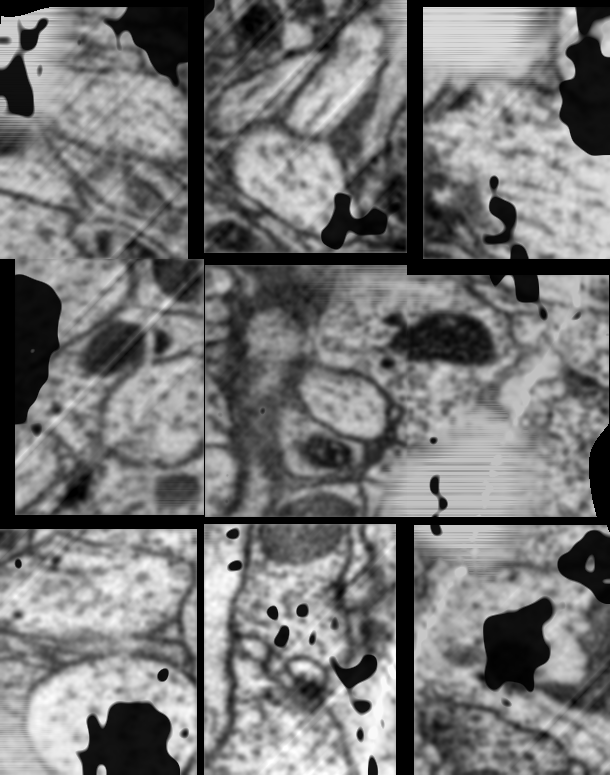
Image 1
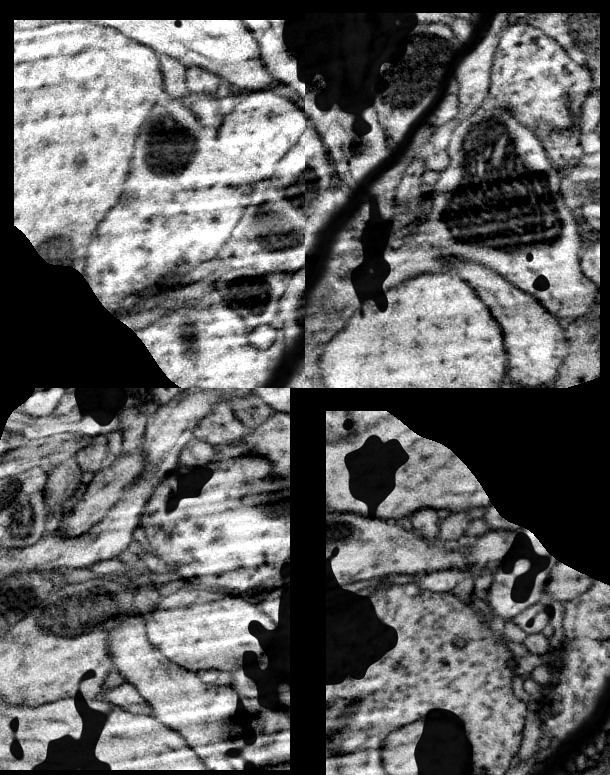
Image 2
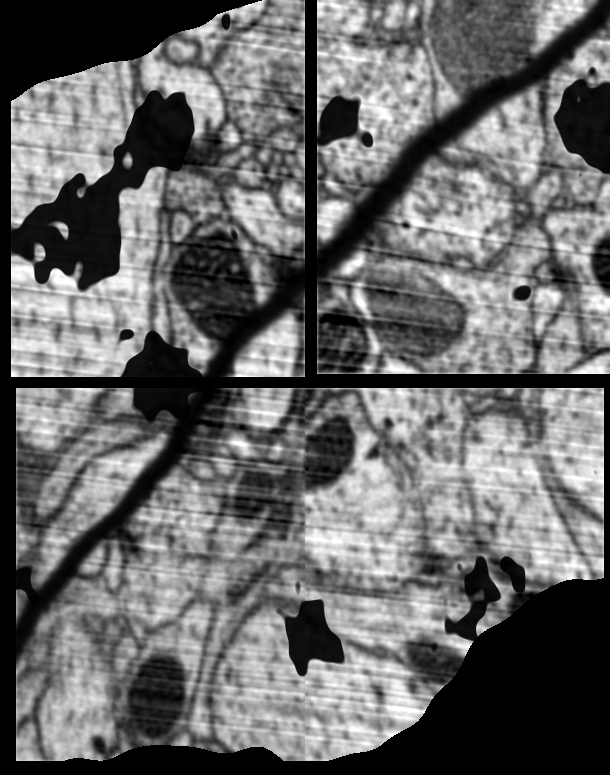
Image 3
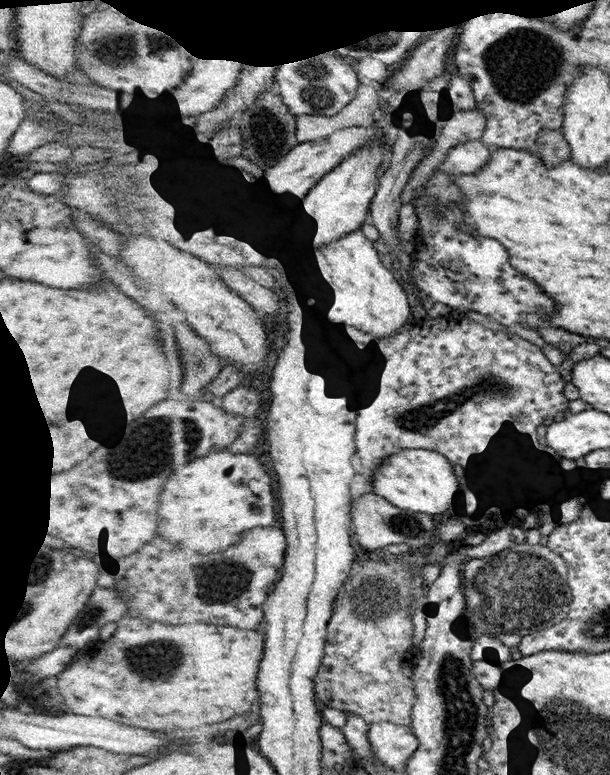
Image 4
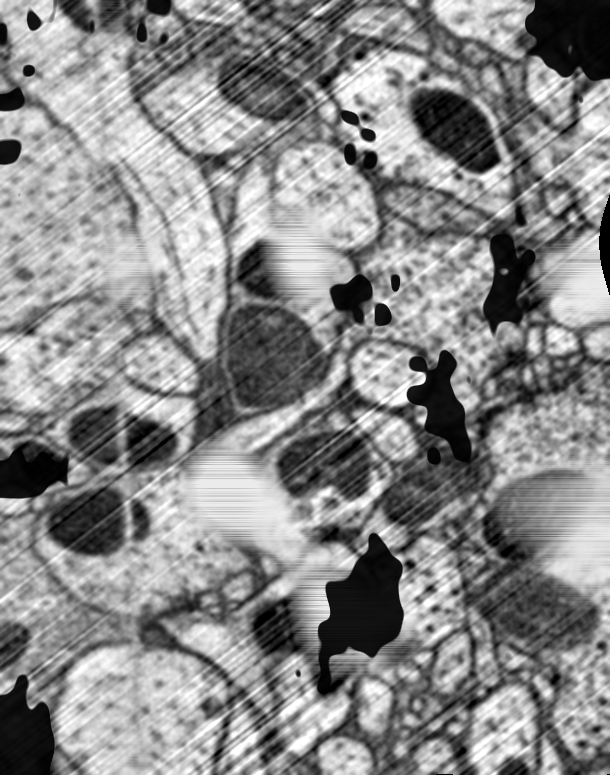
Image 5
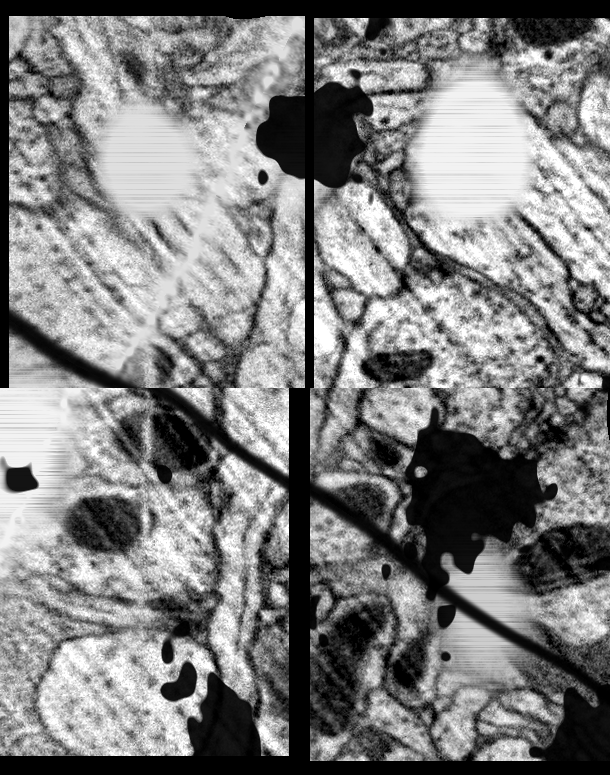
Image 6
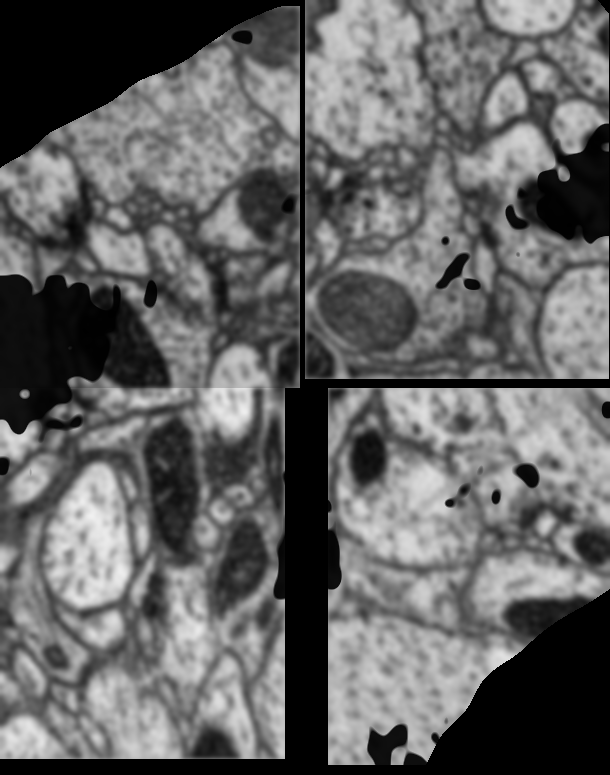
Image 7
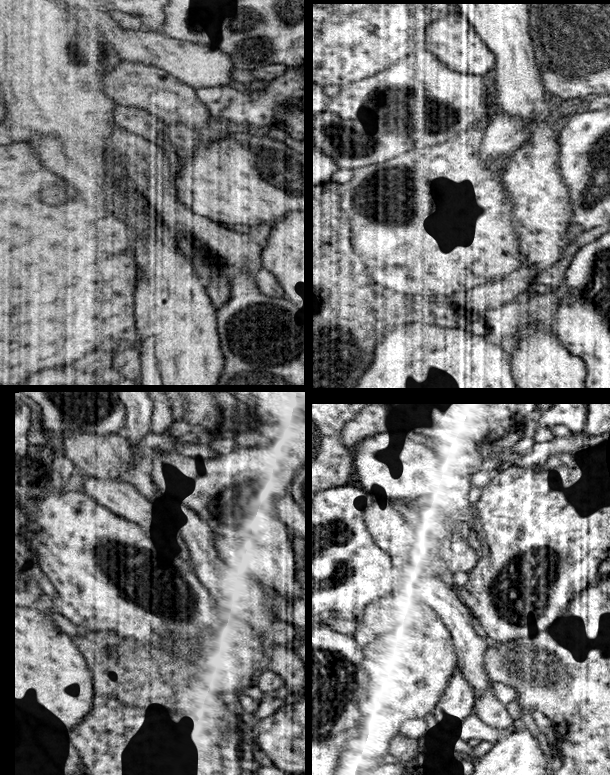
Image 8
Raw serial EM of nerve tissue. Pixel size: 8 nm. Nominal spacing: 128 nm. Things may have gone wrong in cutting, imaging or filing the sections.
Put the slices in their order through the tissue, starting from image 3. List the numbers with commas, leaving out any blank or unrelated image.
3, 7, 1, 4, 6, 2, 5, 8

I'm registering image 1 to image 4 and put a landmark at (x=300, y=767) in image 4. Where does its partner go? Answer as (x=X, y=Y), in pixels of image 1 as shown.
(x=216, y=690)

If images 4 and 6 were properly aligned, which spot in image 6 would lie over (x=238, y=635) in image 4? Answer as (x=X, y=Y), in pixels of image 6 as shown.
(x=187, y=506)

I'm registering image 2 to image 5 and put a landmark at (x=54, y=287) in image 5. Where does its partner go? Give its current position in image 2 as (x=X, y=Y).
(x=120, y=141)

